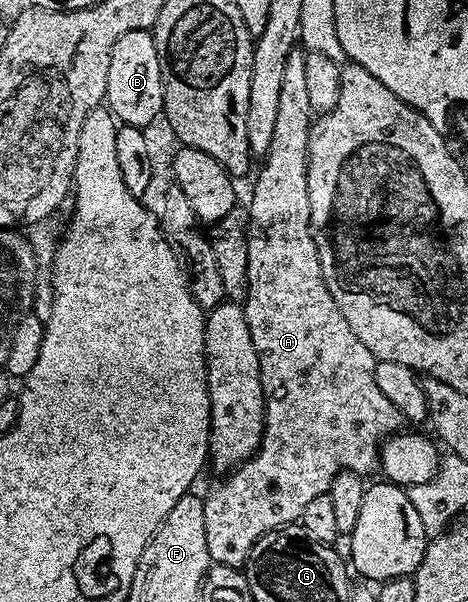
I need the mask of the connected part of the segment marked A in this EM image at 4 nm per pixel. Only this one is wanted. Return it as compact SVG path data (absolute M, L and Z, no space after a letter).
M297 47L289 55L289 60L285 63L285 76L281 82L281 96L279 100L279 106L277 107L277 124L273 130L273 141L269 143L269 151L266 157L262 158L261 164L263 165L259 169L259 178L255 181L255 190L251 193L251 205L249 204L249 228L247 231L247 250L249 251L249 275L247 276L247 296L242 302L243 310L245 311L245 319L249 323L249 335L253 335L253 347L257 347L257 355L259 356L259 370L261 371L261 383L263 384L263 438L259 444L258 449L255 450L252 457L248 461L243 462L242 465L238 466L234 471L228 472L227 477L224 481L219 481L215 486L212 487L208 493L205 493L203 497L203 506L205 507L205 543L209 546L209 555L211 556L212 562L216 565L234 565L236 567L242 567L247 563L247 556L249 551L253 547L253 543L257 543L257 539L261 539L261 535L265 535L270 529L282 529L290 526L292 523L298 522L299 516L305 511L305 506L313 499L317 499L317 495L328 492L331 487L333 479L338 475L342 469L348 469L353 473L360 475L368 475L367 473L376 472L379 469L379 450L384 441L393 433L400 432L401 426L404 424L404 417L399 414L397 407L393 407L393 403L389 403L389 399L385 399L385 394L381 392L381 387L377 387L377 379L375 378L375 363L376 357L374 357L369 351L369 347L365 347L365 343L361 343L361 339L357 339L357 335L353 331L353 327L349 327L349 323L345 319L345 315L341 315L341 311L337 307L337 303L333 299L333 295L329 291L329 287L325 283L323 278L323 264L319 262L319 252L315 246L315 234L311 228L311 212L309 211L309 187L307 186L307 148L309 147L309 131L311 130L311 123L313 120L313 110L309 103L309 87L305 80L305 59L307 53L302 48Z

